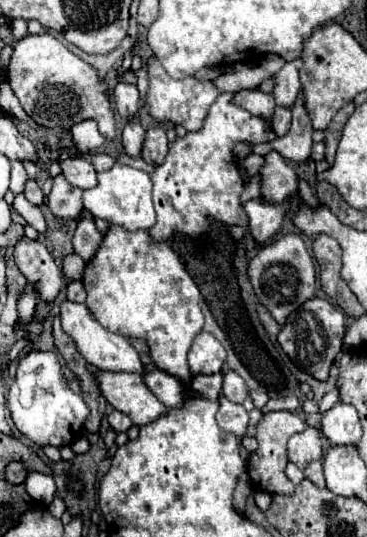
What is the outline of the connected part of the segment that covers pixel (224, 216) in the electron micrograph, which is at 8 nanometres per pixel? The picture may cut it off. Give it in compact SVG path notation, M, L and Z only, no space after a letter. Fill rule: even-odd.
M223 93L217 97L217 101L211 105L207 119L203 123L203 129L197 133L187 133L185 137L177 137L167 153L167 159L151 173L153 181L153 205L157 211L157 223L153 229L149 229L149 235L157 241L167 241L173 235L189 235L189 237L203 237L207 233L209 221L221 221L225 225L247 225L247 215L239 205L239 195L245 187L245 179L241 175L241 169L233 157L233 147L239 141L249 143L265 143L273 141L277 135L265 125L269 121L263 121L249 111L237 107L231 103L233 93Z

